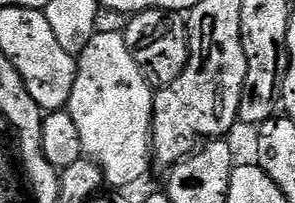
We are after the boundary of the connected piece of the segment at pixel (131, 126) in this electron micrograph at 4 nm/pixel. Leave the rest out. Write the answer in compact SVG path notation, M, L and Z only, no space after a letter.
M94 33L82 53L77 55L77 60L78 75L68 109L72 120L76 120L76 128L80 128L80 140L84 140L84 155L98 163L109 185L111 182L114 186L130 186L152 170L155 87L142 65L132 56L121 33Z

